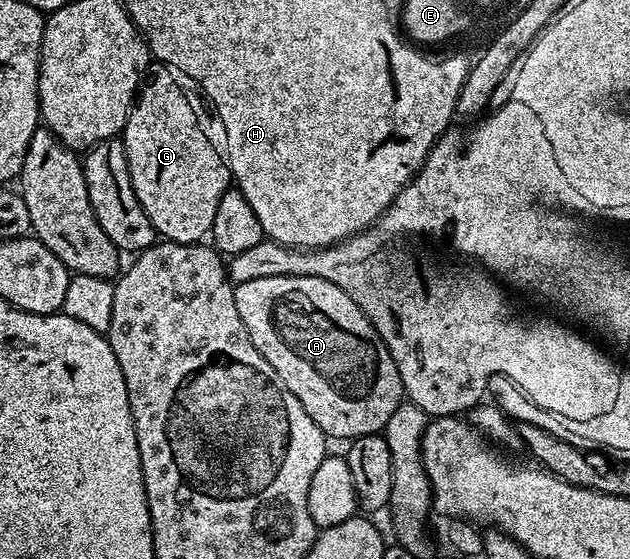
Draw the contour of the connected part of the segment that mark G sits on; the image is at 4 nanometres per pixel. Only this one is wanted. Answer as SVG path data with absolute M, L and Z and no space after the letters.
M163 63L155 67L156 74L141 84L132 102L122 134L130 183L134 183L142 211L163 240L194 245L211 234L218 199L229 188L220 165L222 153L213 138L204 134L191 99L176 82L177 74Z

